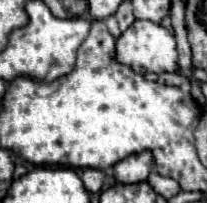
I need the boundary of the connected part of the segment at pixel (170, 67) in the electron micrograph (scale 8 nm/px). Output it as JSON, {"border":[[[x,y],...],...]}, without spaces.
{"border":[[[135,20],[117,40],[117,60],[135,72],[177,72],[177,44],[173,32],[155,22]]]}

